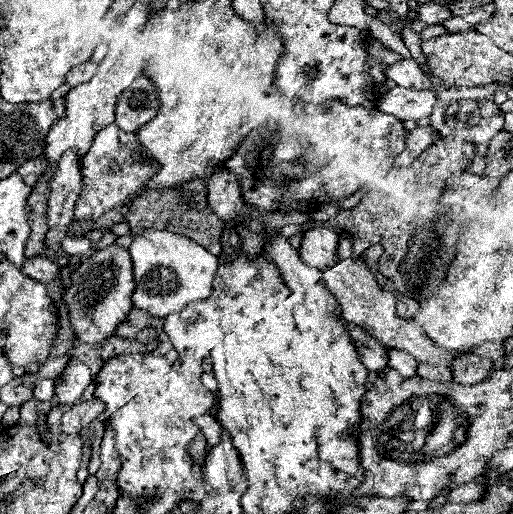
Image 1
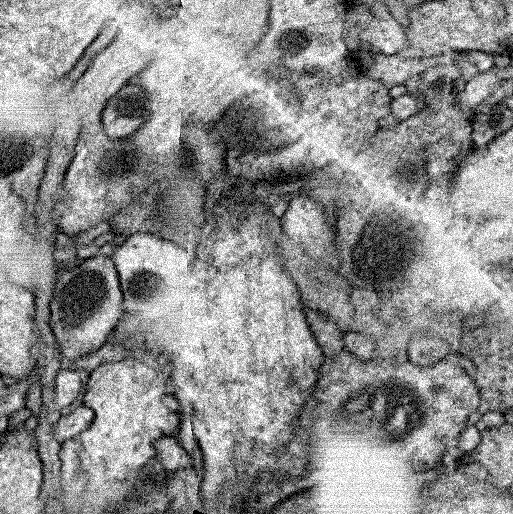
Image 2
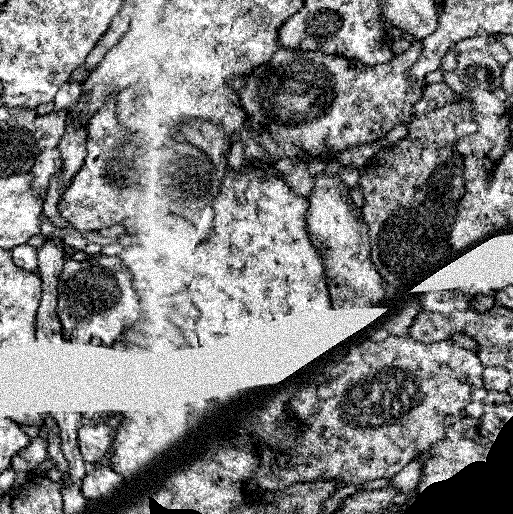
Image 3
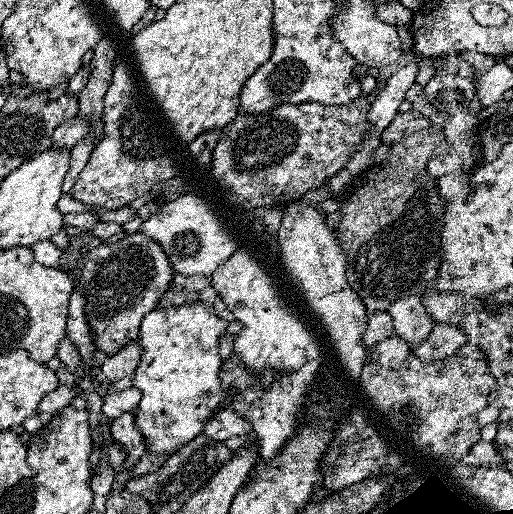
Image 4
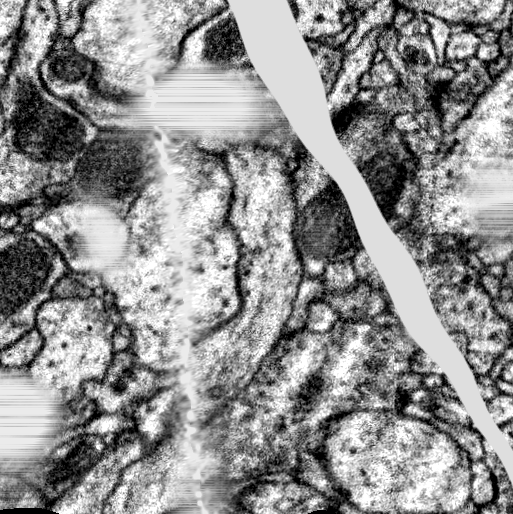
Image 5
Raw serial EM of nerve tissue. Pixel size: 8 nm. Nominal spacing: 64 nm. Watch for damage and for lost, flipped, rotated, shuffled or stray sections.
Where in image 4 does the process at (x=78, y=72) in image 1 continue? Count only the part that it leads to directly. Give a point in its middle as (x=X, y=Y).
(x=76, y=86)

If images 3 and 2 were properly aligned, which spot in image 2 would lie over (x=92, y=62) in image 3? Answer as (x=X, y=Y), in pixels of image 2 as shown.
(x=82, y=67)

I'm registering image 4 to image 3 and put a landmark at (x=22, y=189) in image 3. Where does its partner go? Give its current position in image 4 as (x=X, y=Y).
(x=37, y=175)

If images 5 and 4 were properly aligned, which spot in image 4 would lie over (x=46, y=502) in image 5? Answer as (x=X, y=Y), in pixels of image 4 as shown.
(x=167, y=512)

